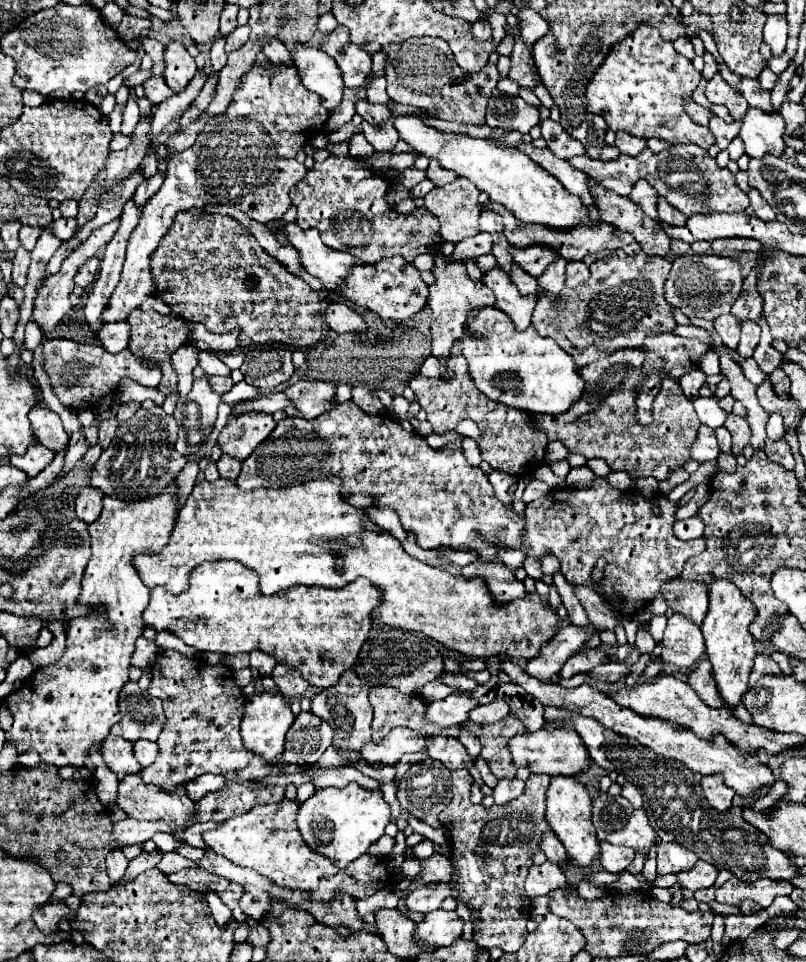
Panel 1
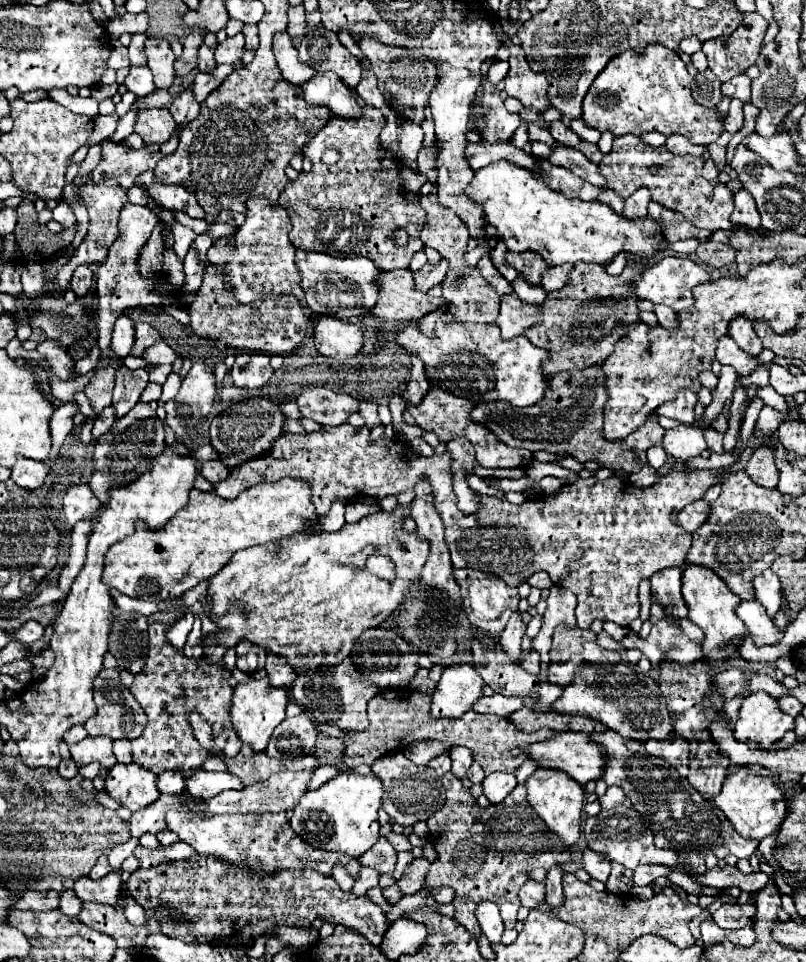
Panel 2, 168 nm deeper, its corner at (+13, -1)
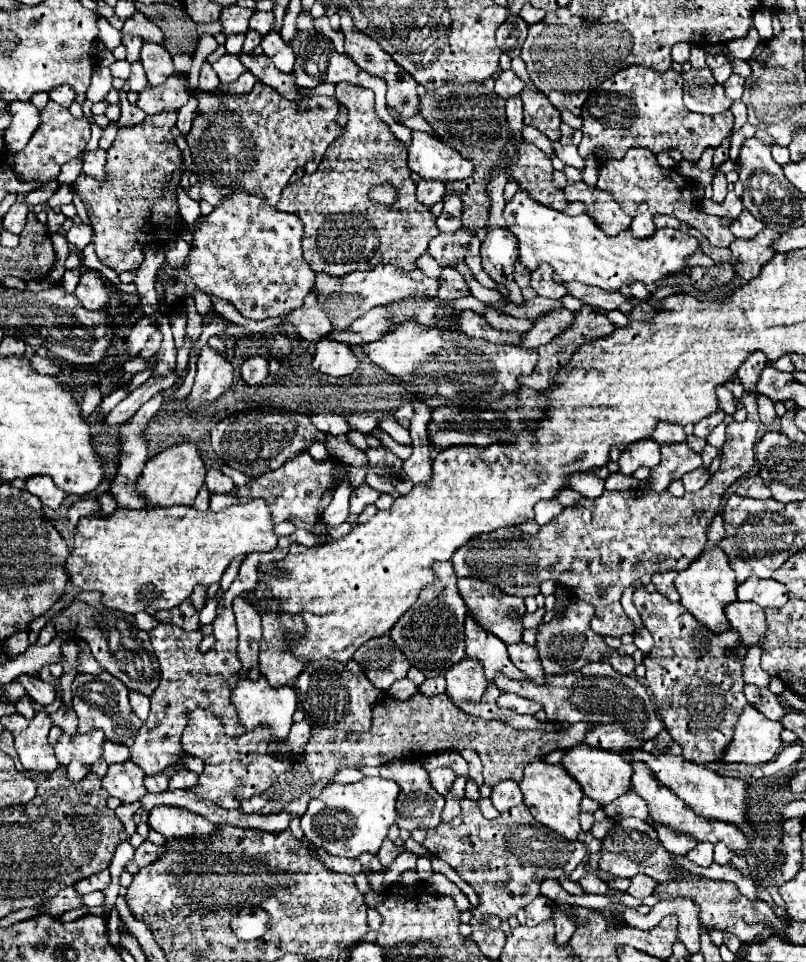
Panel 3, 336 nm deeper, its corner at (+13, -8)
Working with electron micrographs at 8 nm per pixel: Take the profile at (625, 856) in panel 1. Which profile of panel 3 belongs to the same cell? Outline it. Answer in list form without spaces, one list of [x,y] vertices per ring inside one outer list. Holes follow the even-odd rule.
[[[586,872],[580,878],[580,886],[590,894],[606,894],[608,892],[608,884],[604,880],[600,880],[596,872]]]

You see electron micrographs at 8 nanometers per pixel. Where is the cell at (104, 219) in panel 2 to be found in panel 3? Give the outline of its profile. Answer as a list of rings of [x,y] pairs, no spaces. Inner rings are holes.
[[[172,110],[146,116],[130,128],[120,128],[114,144],[108,148],[106,164],[112,176],[102,182],[90,176],[76,180],[74,188],[86,204],[94,228],[96,256],[118,274],[138,268],[142,250],[150,242],[168,242],[180,236],[182,218],[176,204],[176,186],[170,182],[172,172],[182,168],[180,150],[170,134],[174,124],[176,112]],[[164,186],[168,186],[168,192],[164,192]]]

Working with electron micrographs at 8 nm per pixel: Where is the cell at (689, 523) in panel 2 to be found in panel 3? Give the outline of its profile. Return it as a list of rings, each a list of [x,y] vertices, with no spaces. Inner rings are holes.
[[[716,514],[714,520],[710,522],[710,526],[706,528],[706,536],[712,544],[716,544],[716,540],[720,540],[724,536],[724,526],[722,526],[722,516]]]

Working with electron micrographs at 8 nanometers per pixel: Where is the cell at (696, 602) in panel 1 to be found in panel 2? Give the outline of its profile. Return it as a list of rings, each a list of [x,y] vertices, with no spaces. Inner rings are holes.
[[[664,569],[664,571],[656,573],[656,577],[650,577],[650,583],[656,593],[658,603],[666,607],[668,615],[672,615],[672,617],[686,617],[688,615],[684,597],[680,593],[682,569]]]

